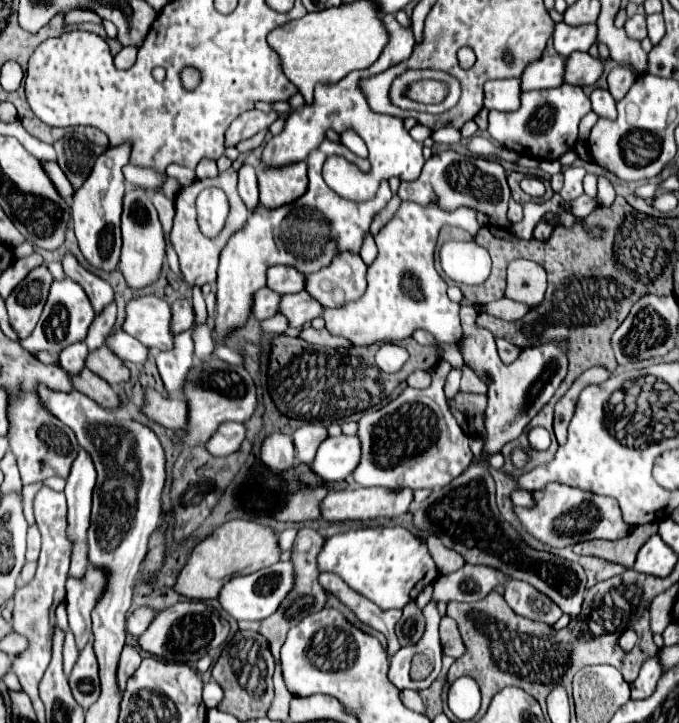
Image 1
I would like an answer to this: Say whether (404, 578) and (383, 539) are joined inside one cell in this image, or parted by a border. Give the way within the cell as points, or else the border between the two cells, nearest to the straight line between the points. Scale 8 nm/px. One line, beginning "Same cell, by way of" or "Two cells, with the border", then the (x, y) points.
Same cell, by way of (398, 558)

